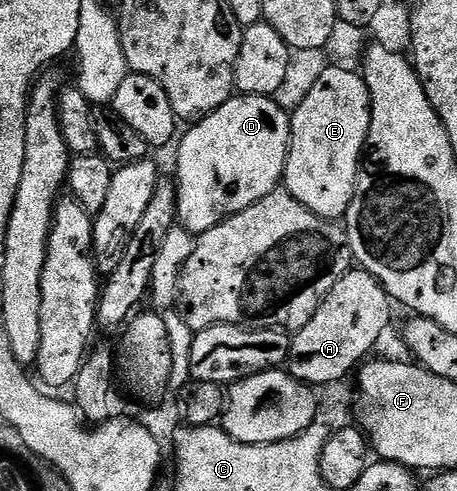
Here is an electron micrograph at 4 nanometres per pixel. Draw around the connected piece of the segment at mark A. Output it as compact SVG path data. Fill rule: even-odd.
M358 267L348 269L345 276L333 283L333 291L329 291L321 307L317 307L313 319L291 337L291 376L302 385L312 387L350 378L351 368L353 373L390 327L391 308L391 296L372 273Z

